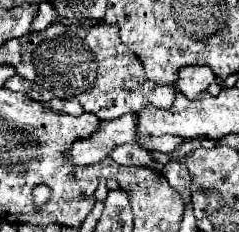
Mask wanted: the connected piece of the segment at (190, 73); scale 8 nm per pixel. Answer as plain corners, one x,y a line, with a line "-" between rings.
185,66
179,70
177,88
183,92
185,98
197,100
203,92
207,92
209,84
215,82
215,74
207,66

